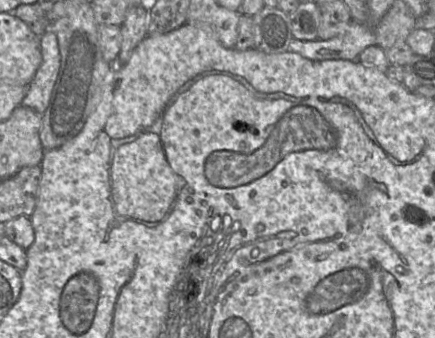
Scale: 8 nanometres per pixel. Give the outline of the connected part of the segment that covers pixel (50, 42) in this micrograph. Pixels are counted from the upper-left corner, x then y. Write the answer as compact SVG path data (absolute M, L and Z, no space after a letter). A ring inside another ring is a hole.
M46 32L42 35L40 37L40 48L42 62L21 105L42 114L49 104L60 68L57 35L54 32Z

